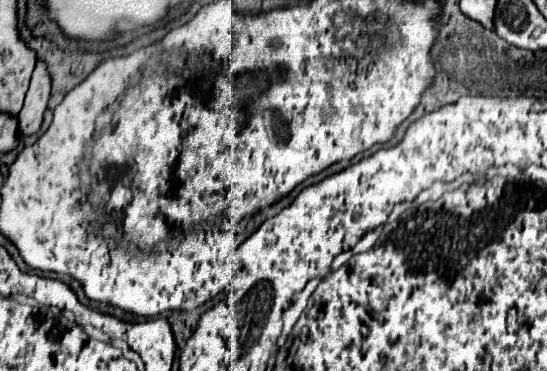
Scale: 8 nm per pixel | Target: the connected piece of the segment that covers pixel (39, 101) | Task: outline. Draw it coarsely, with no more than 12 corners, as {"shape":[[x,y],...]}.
{"shape":[[39,59],[25,105],[19,111],[23,135],[39,131],[51,95],[49,67]]}

